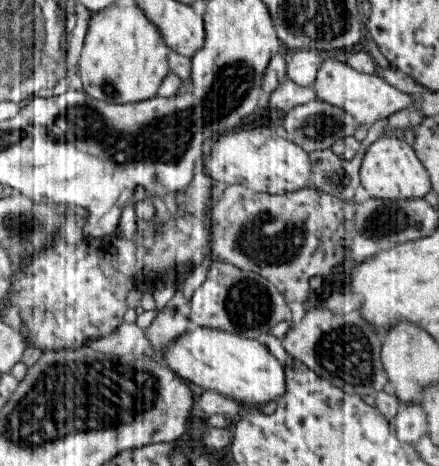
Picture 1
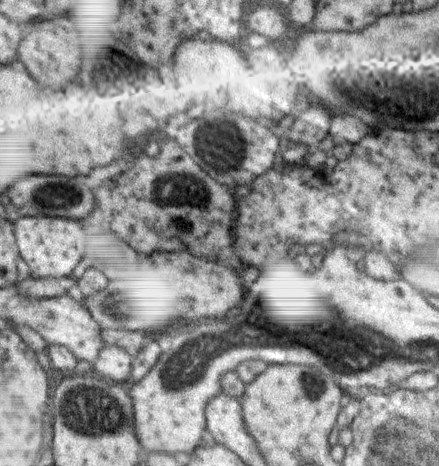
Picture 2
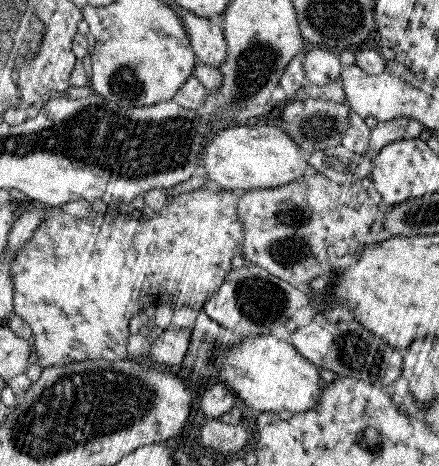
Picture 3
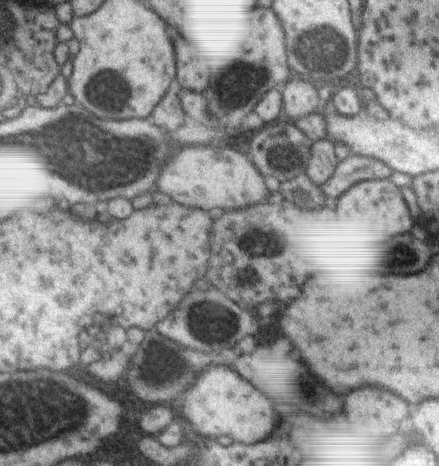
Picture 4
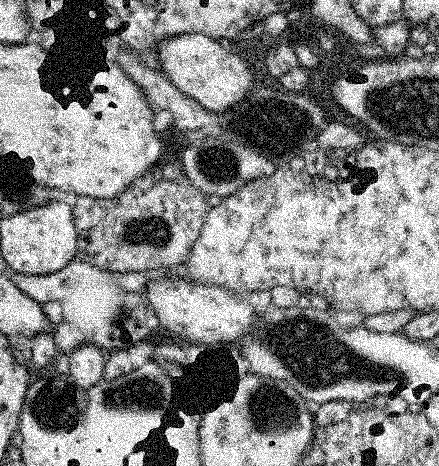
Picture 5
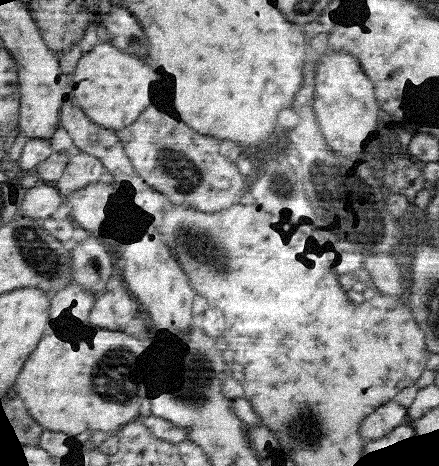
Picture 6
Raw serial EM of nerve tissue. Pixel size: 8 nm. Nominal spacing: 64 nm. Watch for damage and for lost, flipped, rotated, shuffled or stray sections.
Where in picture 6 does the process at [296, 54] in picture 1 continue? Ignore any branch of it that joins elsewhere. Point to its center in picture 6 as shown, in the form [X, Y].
[41, 201]

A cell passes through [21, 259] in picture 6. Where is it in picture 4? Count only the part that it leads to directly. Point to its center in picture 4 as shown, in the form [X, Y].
[251, 56]

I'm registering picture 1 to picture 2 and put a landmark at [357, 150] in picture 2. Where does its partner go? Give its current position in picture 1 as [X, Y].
[110, 324]

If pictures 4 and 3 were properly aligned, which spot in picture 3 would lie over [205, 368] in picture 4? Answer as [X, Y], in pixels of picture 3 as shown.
[257, 345]

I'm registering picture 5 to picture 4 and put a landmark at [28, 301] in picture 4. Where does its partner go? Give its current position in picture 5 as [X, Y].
[393, 218]

